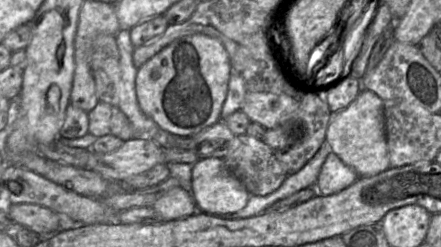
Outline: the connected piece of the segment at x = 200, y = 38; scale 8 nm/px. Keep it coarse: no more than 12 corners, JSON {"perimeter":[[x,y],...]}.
{"perimeter":[[181,37],[138,68],[139,107],[192,137],[220,120],[219,39]]}

